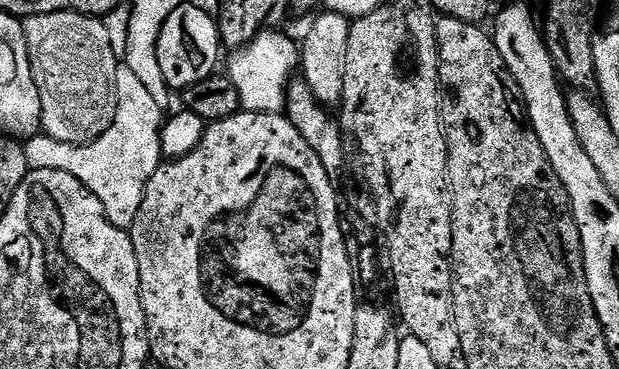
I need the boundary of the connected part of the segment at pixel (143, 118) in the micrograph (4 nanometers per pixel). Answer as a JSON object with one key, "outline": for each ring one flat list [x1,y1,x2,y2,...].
{"outline":[[124,63,120,64,117,71,117,95,117,119,113,119,109,131,95,141,70,145,40,135,26,138,23,150,28,170,58,167,73,175,90,193,101,199,109,223,119,229,130,230,131,224,137,219,141,199,145,199,149,179,164,160,159,132,163,130,165,113,157,107,148,89]]}

